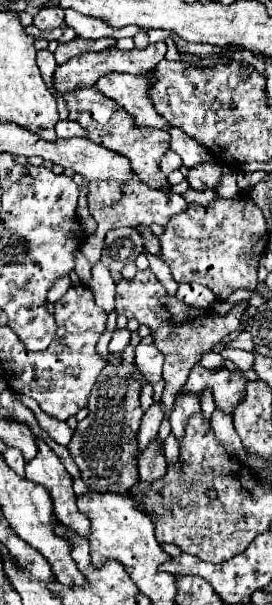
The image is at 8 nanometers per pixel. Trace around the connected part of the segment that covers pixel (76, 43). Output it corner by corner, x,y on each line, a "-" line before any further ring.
74,38
66,44
60,44
54,52
56,56
56,64
64,64
68,62
70,58
82,54
82,52
100,52
102,50
107,50
112,47
111,38
102,38
98,40
84,40
84,38

